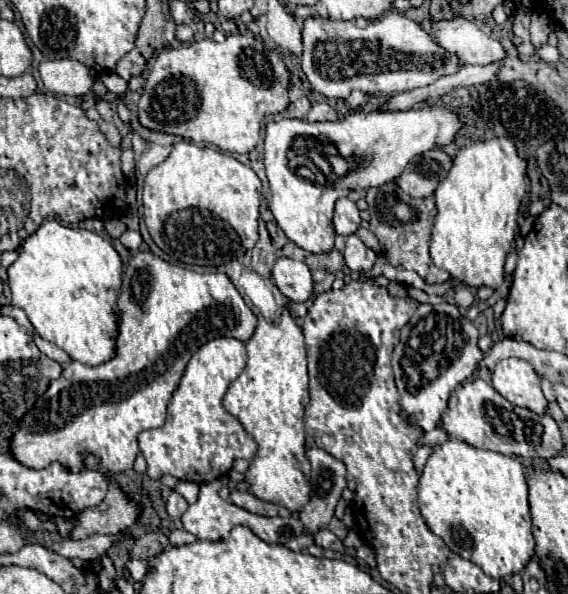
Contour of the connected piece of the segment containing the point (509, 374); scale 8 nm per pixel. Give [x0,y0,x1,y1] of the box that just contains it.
[491,358,549,414]

